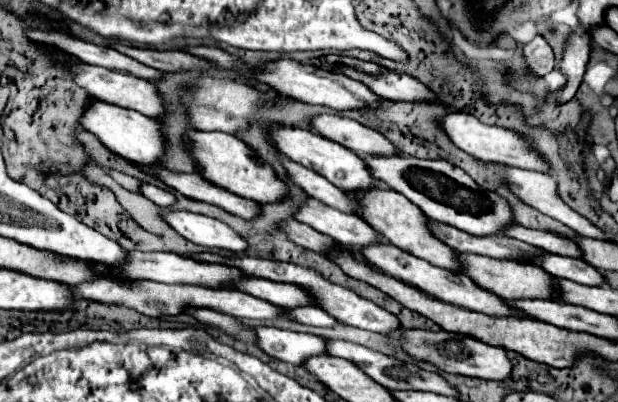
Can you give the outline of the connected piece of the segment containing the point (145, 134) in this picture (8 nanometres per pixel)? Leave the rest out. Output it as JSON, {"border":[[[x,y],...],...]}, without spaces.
{"border":[[[89,98],[83,108],[83,116],[79,118],[79,124],[83,130],[91,132],[107,150],[137,164],[155,164],[165,150],[161,124],[155,118],[143,116],[135,110],[127,110],[121,106],[113,106],[113,104]]]}

